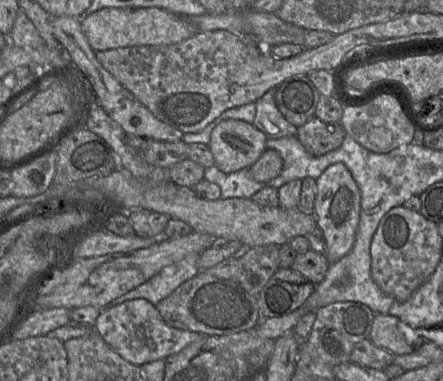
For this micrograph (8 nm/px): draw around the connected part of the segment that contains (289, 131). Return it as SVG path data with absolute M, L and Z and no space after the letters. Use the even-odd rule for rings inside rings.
M271 88L256 100L256 114L253 125L262 131L267 139L296 136L297 128L288 122L275 103L276 88Z

